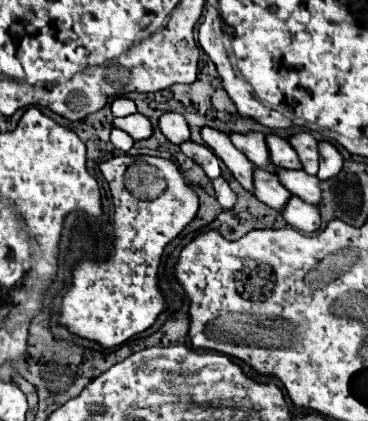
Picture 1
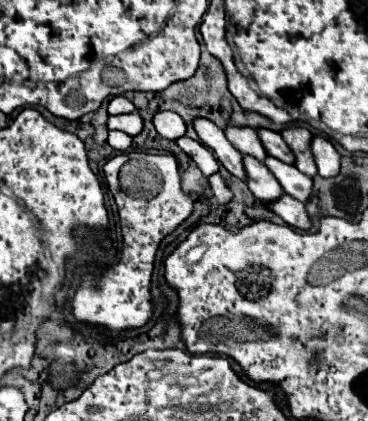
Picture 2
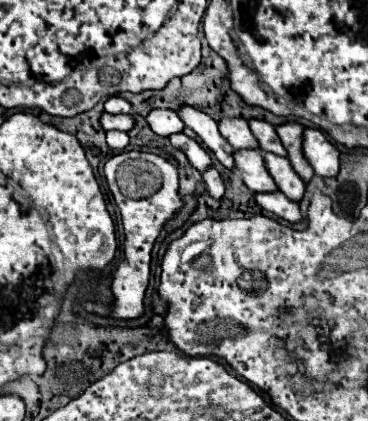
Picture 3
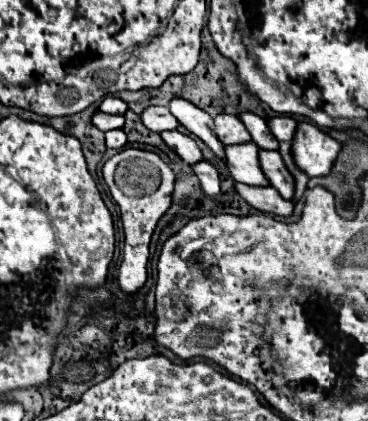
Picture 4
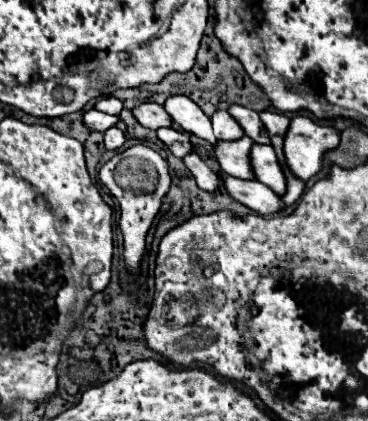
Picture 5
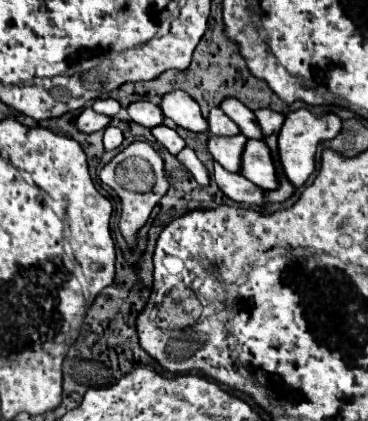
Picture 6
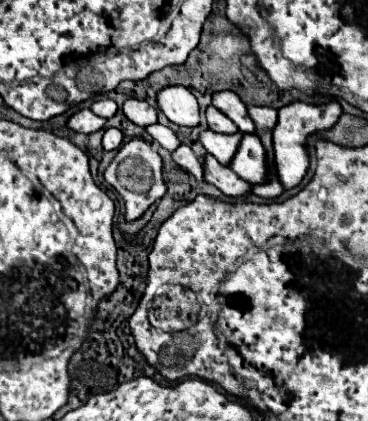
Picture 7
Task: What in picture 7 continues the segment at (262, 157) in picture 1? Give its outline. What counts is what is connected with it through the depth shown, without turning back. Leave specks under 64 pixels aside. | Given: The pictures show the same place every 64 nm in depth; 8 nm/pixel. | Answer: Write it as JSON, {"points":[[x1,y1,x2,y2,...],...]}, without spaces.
{"points":[[210,106,206,110,206,120,208,120,208,128,214,130,214,132,220,132,220,134,236,134,238,128,236,124,232,124,232,120,228,120,218,108]]}

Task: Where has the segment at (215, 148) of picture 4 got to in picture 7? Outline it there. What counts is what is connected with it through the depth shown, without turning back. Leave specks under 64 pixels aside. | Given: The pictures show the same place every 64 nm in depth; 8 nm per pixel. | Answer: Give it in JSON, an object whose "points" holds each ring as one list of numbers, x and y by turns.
{"points":[[168,86,158,92,158,108,176,126,198,126,200,110,194,94,184,86]]}

